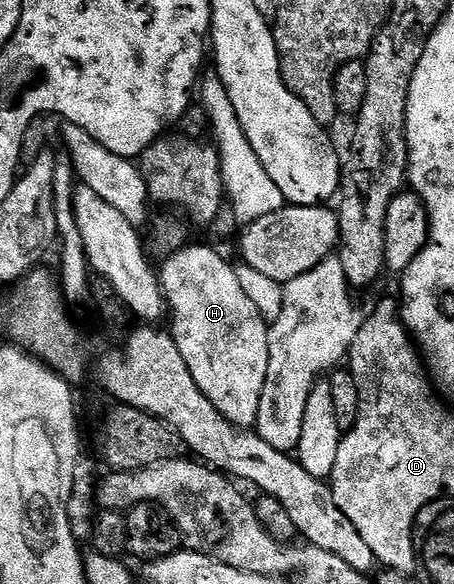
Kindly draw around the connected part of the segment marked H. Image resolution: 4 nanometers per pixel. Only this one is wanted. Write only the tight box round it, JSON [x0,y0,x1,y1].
[157,245,269,429]

